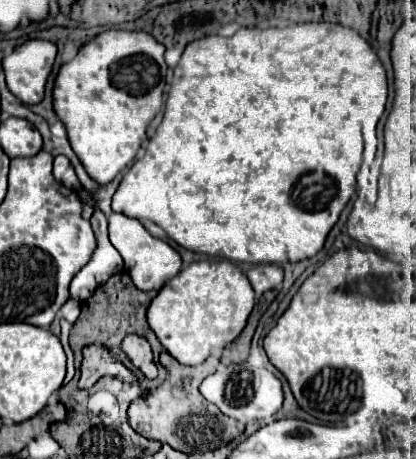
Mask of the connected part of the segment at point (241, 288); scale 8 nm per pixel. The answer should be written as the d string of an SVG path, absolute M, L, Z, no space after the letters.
M196 261L182 269L164 289L152 299L148 307L148 323L154 329L160 343L182 365L198 365L210 357L214 349L228 347L246 327L246 319L254 307L254 289L246 275L230 261Z

